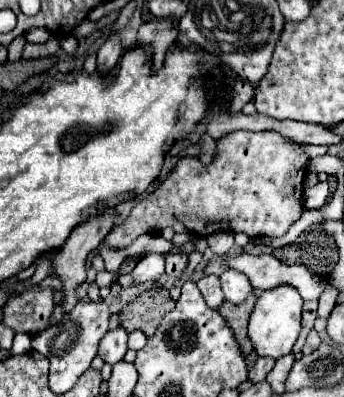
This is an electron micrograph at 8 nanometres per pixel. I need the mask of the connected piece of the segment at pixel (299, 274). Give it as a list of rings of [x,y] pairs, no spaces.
[[[242,251],[238,255],[224,255],[220,261],[224,261],[230,269],[248,275],[252,287],[258,293],[280,285],[292,285],[302,295],[302,299],[318,299],[326,289],[326,281],[312,275],[306,267],[280,263],[280,259],[276,259],[272,253],[254,255]]]

